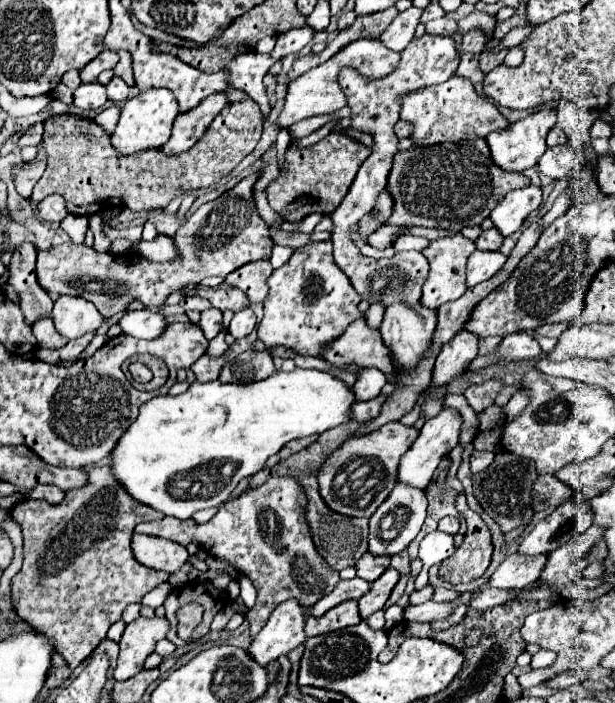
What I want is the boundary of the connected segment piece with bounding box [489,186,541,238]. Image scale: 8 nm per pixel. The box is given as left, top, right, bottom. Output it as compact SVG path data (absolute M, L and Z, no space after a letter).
M527 186L523 190L513 190L507 194L507 198L501 200L499 206L489 214L493 226L497 232L507 238L515 234L525 218L541 206L541 188L537 186Z

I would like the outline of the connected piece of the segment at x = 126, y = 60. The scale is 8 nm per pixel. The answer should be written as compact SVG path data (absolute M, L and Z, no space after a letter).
M119 52L119 64L115 66L115 74L123 78L125 82L133 82L133 72L131 72L131 54L129 52Z

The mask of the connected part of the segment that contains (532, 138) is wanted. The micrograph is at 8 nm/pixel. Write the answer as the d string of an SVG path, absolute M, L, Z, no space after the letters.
M545 110L545 112L539 112L539 114L529 114L527 118L511 124L509 130L489 134L487 146L491 150L493 162L507 172L523 172L527 168L533 168L537 164L537 160L541 158L541 154L547 150L545 138L547 138L547 132L555 126L555 120L557 120L557 112Z

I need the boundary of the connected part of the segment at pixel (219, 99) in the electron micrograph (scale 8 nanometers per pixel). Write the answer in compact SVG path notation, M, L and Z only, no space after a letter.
M223 92L211 94L197 106L197 110L189 110L189 114L179 114L173 122L173 134L167 140L165 146L161 146L161 152L167 156L181 154L195 146L195 142L205 134L207 126L213 122L213 118L227 106L227 96Z

